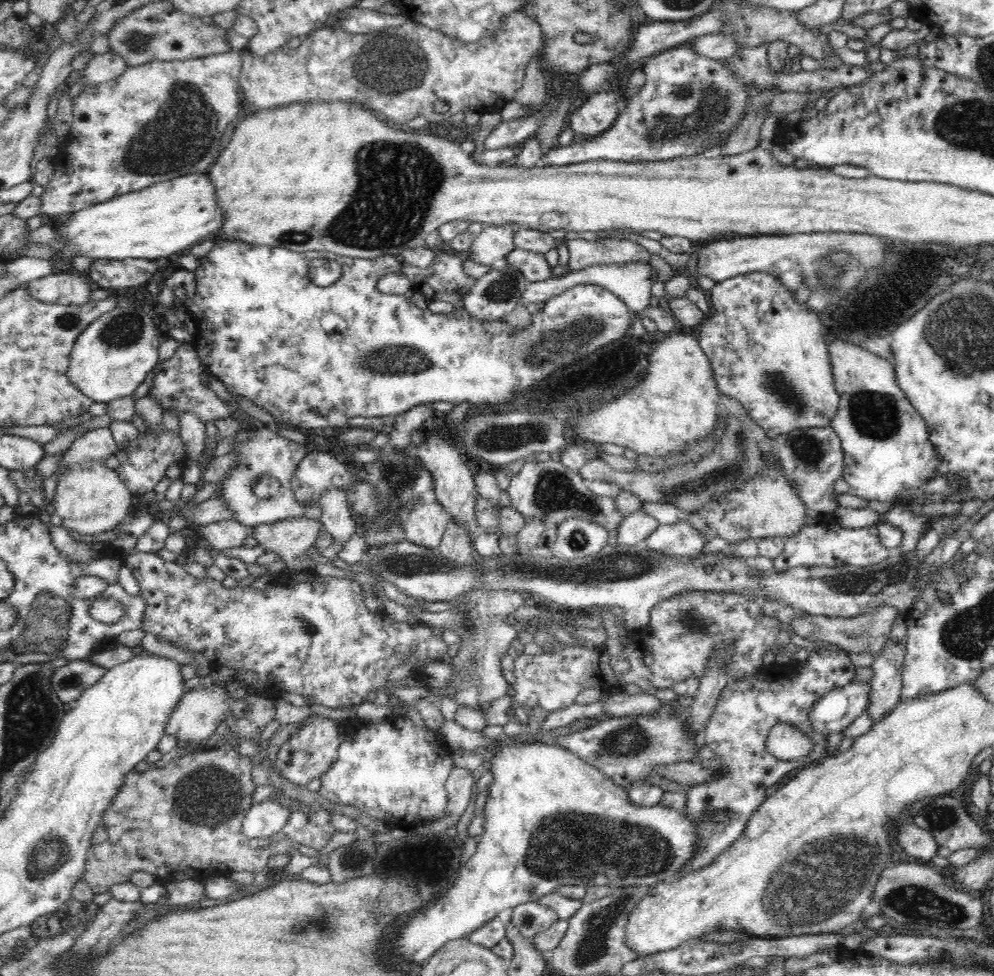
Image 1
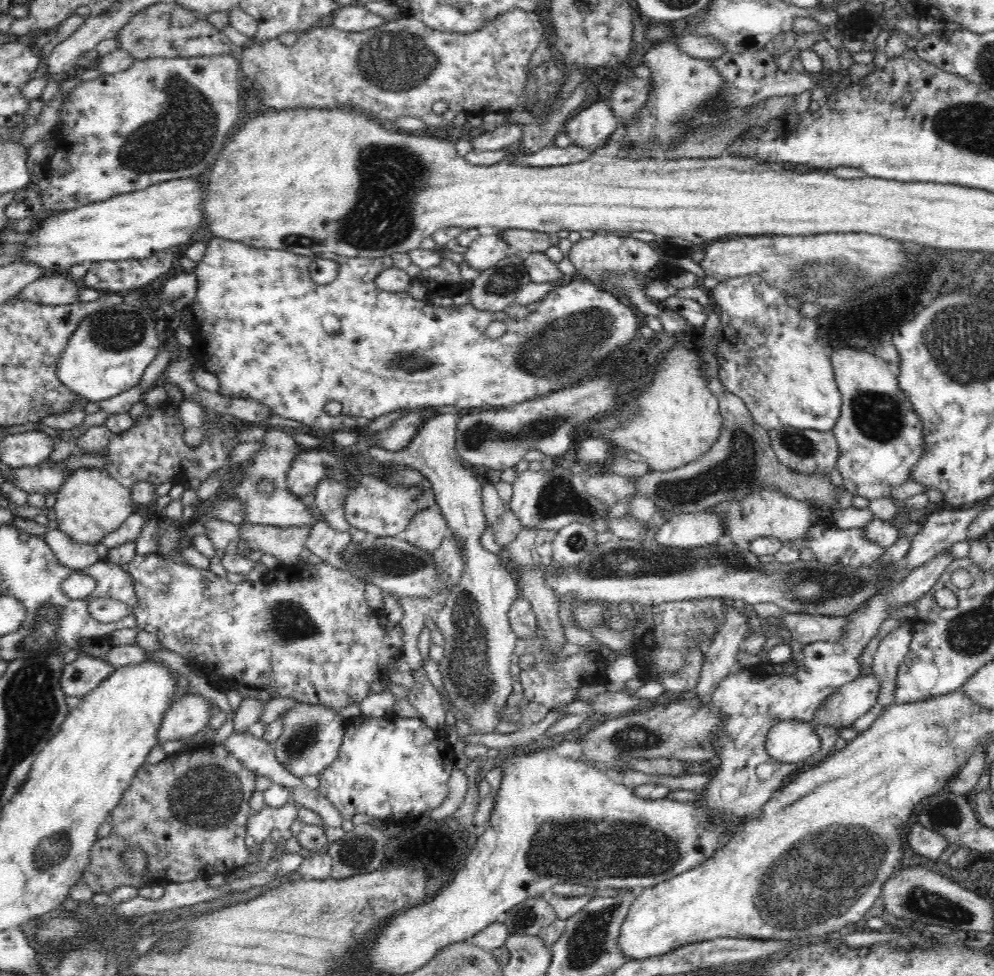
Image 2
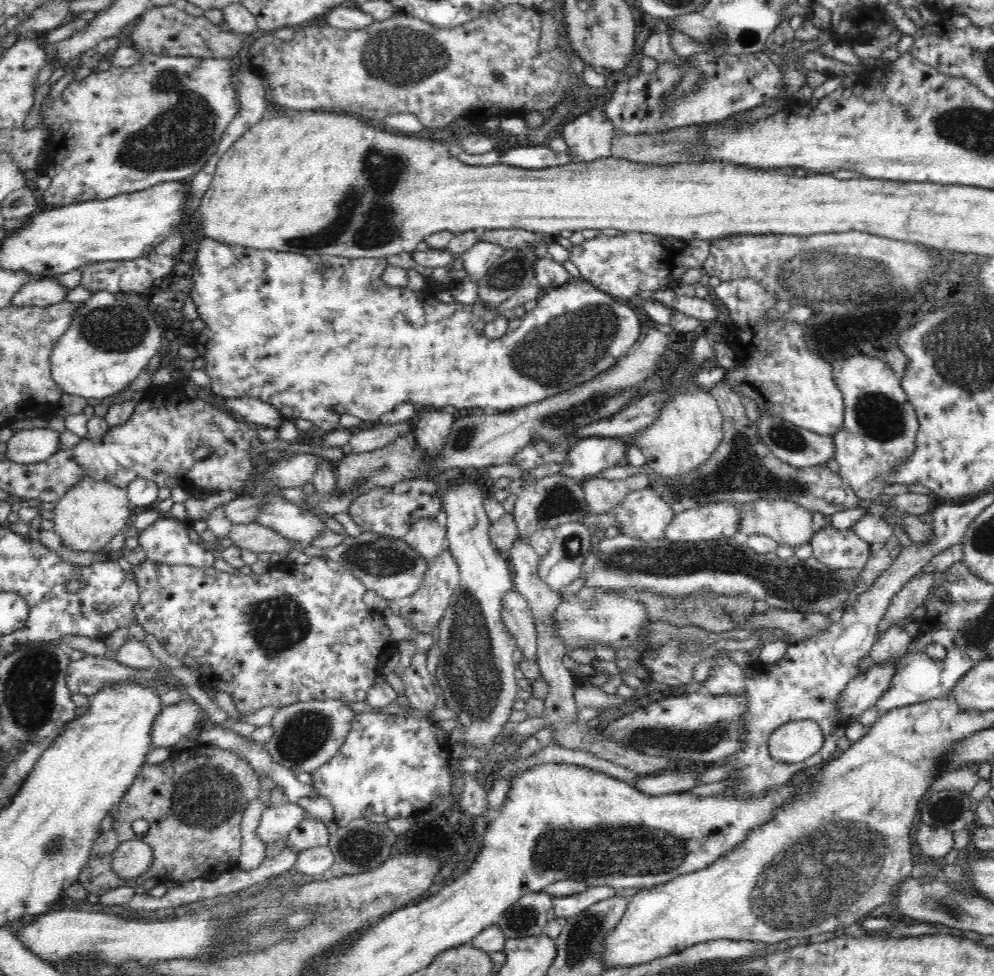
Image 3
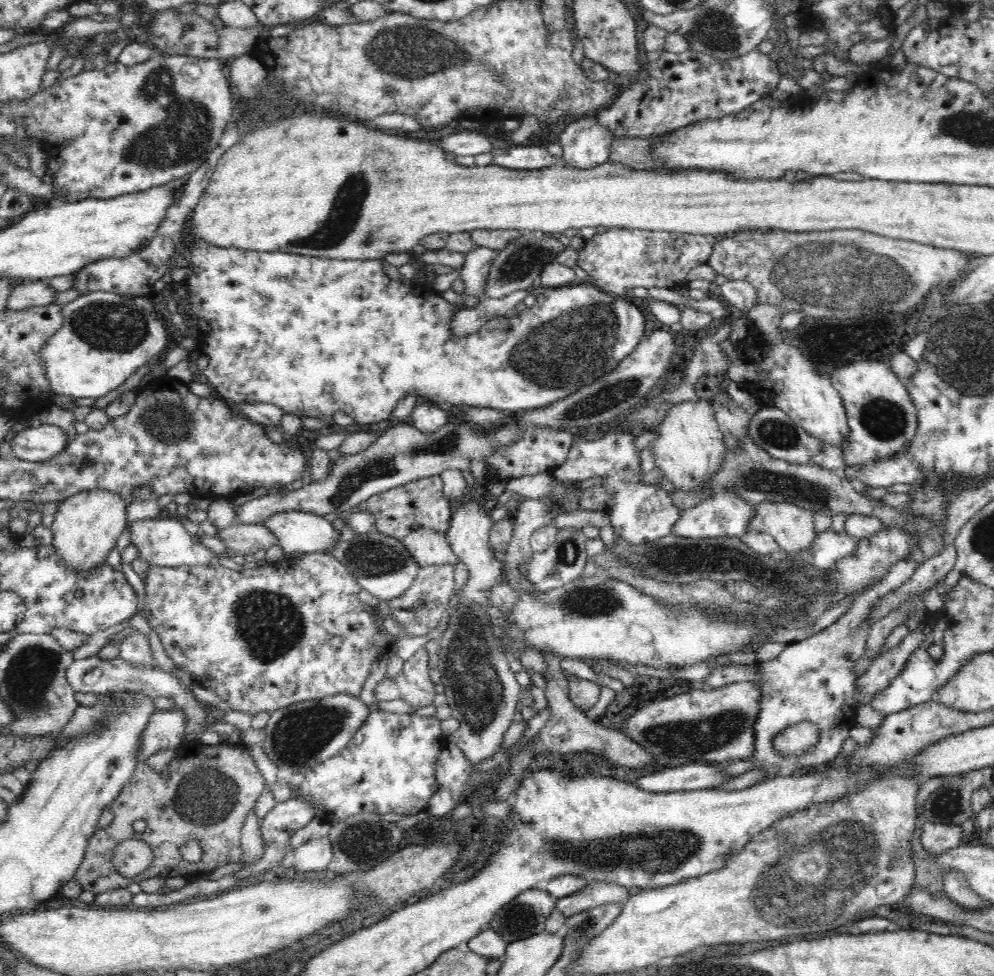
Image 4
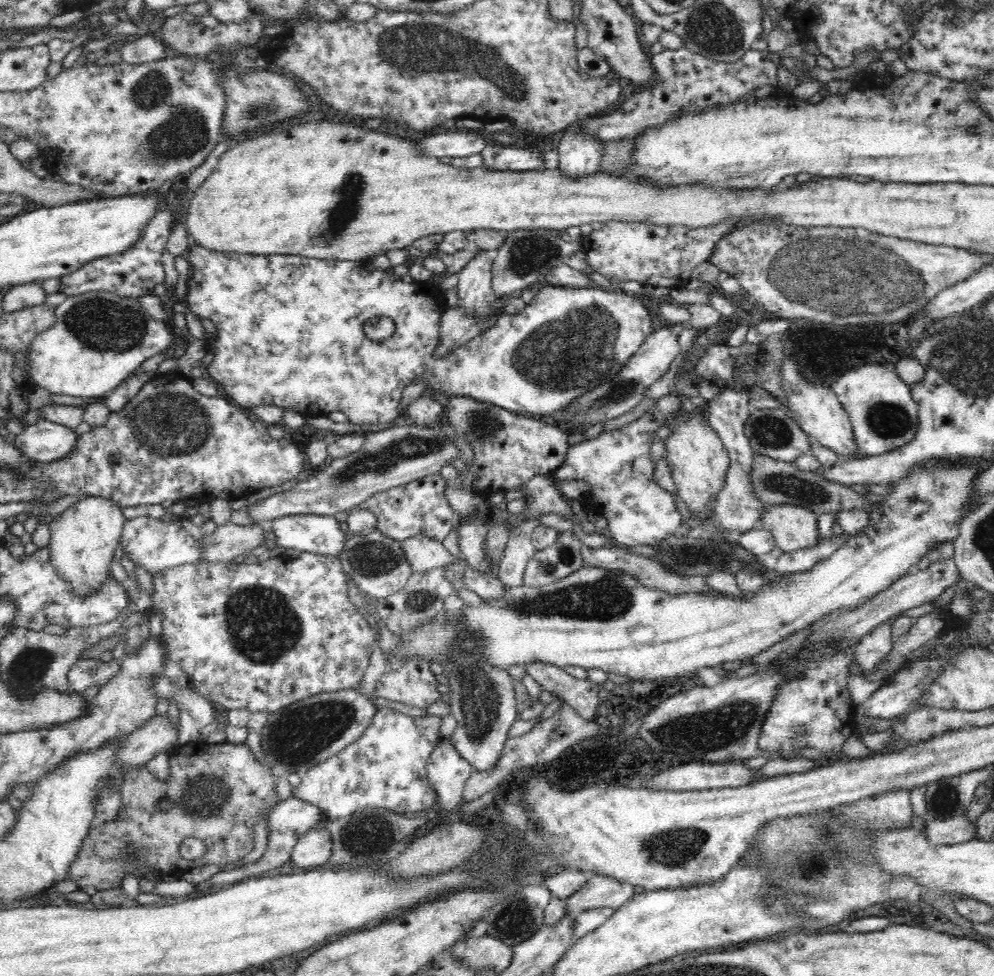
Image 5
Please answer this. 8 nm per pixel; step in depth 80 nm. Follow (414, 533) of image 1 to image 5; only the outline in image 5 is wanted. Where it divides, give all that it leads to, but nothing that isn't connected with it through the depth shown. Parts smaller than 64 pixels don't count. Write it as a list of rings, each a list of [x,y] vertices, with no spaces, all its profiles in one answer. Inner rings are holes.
[[[420,534],[401,543],[407,562],[413,573],[428,572],[434,568],[449,566],[452,568],[453,556],[444,548],[443,542]]]

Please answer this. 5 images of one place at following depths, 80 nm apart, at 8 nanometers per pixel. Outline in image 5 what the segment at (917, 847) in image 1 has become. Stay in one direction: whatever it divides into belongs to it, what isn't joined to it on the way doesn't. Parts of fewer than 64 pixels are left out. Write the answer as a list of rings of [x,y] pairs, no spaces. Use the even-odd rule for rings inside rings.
[[[967,816],[932,819],[925,822],[925,833],[932,846],[962,844],[976,838],[978,822],[971,822]]]

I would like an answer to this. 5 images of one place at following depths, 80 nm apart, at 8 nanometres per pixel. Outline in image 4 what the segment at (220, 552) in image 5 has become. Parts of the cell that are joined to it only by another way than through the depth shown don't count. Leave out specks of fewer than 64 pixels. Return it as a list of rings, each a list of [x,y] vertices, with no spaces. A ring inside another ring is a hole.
[[[234,522],[228,528],[220,530],[218,536],[224,541],[226,550],[222,555],[216,555],[216,560],[223,556],[228,558],[230,554],[256,554],[260,550],[279,546],[276,536],[263,523],[242,524]]]

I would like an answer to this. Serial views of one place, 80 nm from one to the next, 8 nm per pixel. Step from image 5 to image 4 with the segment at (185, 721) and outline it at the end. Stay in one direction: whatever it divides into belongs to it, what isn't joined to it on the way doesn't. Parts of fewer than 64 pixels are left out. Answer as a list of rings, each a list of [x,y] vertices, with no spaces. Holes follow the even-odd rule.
[[[98,653],[93,656],[77,659],[68,668],[67,680],[74,692],[85,692],[86,694],[108,694],[110,692],[141,692],[150,697],[158,698],[165,696],[173,698],[176,707],[180,707],[186,715],[186,734],[183,742],[199,738],[199,734],[207,727],[205,704],[186,686],[179,682],[173,674],[168,674],[158,666],[135,665],[122,660],[119,656],[114,659],[102,659]]]

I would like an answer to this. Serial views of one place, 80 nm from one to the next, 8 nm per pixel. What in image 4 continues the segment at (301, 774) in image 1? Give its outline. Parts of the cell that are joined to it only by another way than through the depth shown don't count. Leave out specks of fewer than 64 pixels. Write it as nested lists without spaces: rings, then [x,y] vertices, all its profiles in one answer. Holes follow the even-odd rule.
[[[348,693],[291,704],[270,713],[262,745],[270,760],[280,769],[288,774],[304,773],[336,756],[351,741],[369,714],[367,705],[358,696]]]

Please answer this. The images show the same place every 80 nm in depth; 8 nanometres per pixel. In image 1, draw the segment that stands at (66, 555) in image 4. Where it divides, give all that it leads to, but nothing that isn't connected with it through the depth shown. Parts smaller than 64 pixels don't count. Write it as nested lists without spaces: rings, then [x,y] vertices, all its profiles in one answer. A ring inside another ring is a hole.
[[[109,427],[98,428],[84,433],[76,438],[71,446],[62,455],[59,465],[62,466],[62,473],[58,477],[55,495],[52,501],[51,510],[55,511],[62,519],[62,525],[69,532],[78,532],[81,535],[96,536],[100,533],[112,531],[119,522],[122,522],[128,514],[132,513],[136,497],[120,479],[116,469],[109,469],[106,465],[106,458],[116,455],[117,446]]]

